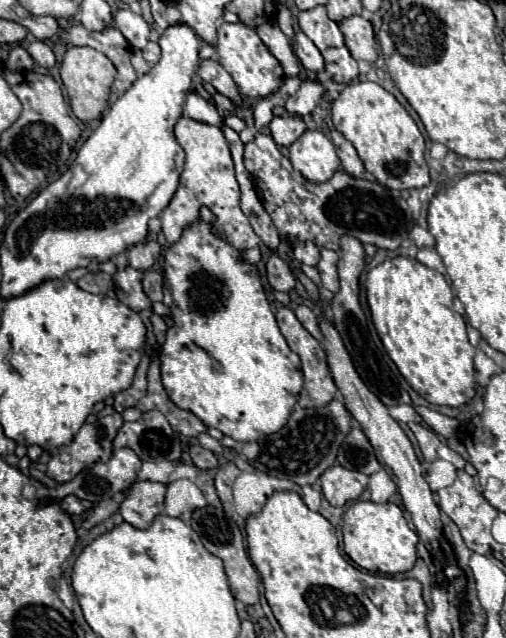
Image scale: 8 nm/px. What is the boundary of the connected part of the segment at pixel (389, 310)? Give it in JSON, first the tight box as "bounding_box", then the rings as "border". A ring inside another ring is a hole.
{"bounding_box":[366,257,476,407],"border":[[[388,257],[384,263],[374,267],[366,277],[366,299],[372,313],[372,323],[384,343],[388,357],[396,363],[398,371],[406,379],[406,383],[422,395],[432,405],[448,405],[462,407],[476,395],[474,383],[474,347],[466,335],[466,323],[460,313],[452,311],[454,295],[444,275],[424,267],[416,259],[410,257]]]}

